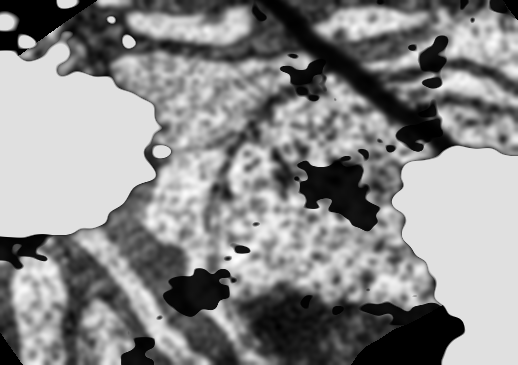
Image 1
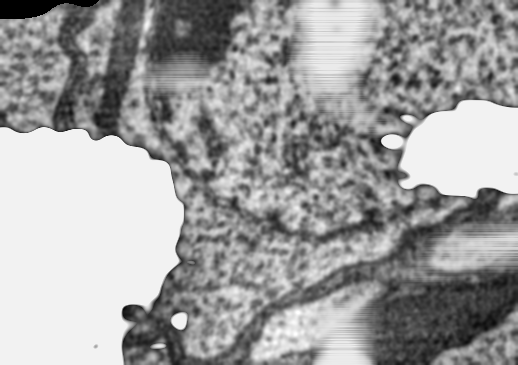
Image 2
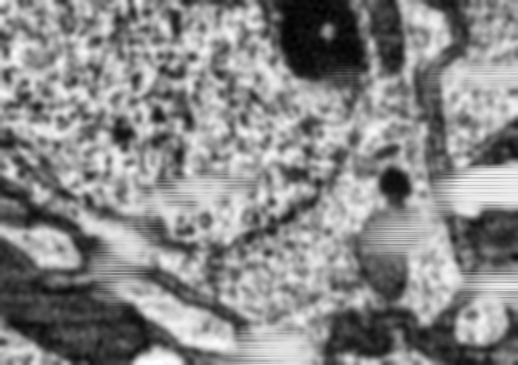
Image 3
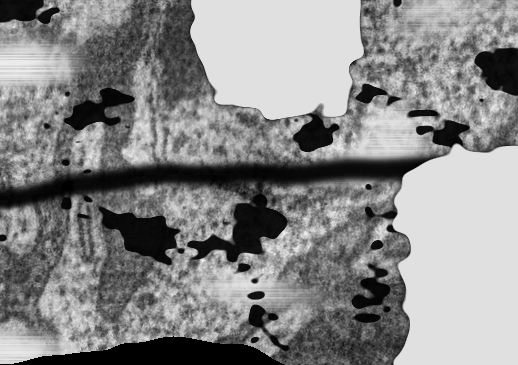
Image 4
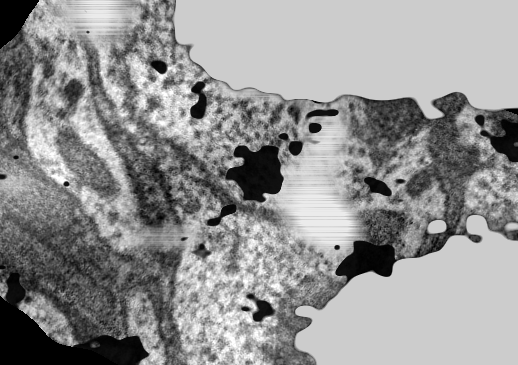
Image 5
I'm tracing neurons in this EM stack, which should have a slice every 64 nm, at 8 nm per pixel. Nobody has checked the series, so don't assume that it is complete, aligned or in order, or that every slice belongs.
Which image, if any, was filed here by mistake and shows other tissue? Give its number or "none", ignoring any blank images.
none

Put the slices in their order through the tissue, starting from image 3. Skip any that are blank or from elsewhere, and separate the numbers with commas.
3, 2, 1, 4, 5

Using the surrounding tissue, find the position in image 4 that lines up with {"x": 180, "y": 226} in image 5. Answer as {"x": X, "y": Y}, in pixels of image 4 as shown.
{"x": 295, "y": 253}

